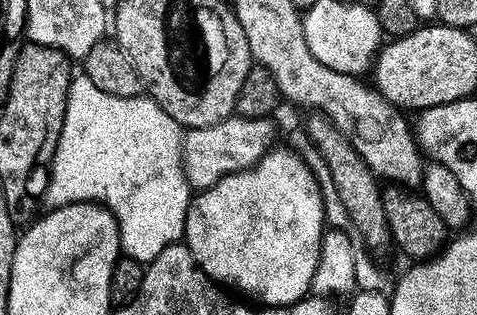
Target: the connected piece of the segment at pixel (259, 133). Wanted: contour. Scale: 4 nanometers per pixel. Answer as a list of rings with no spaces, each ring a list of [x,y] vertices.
[[[231,116],[220,124],[205,126],[203,130],[187,129],[182,139],[180,153],[186,181],[195,191],[201,192],[216,184],[224,176],[237,170],[248,170],[275,145],[274,126],[269,117],[241,118]]]

